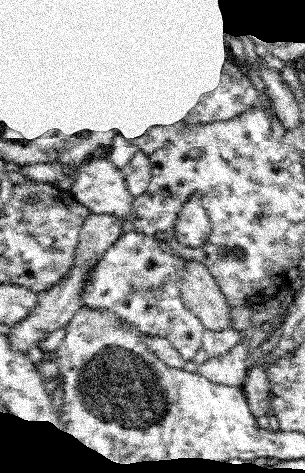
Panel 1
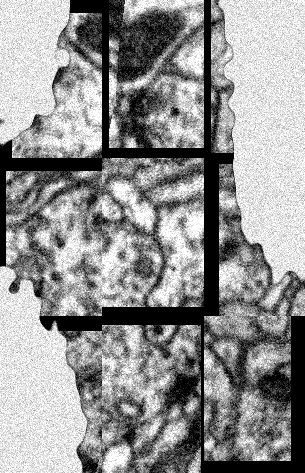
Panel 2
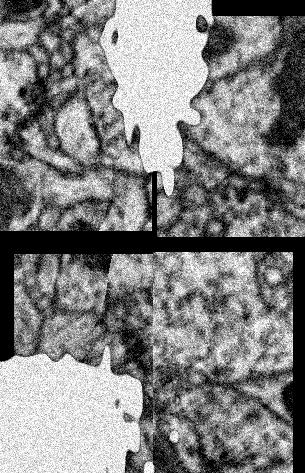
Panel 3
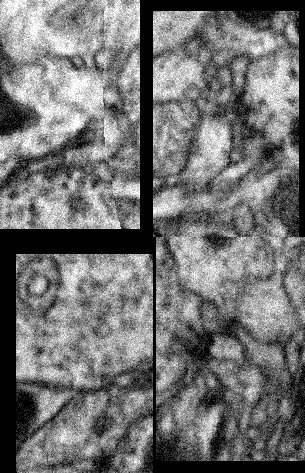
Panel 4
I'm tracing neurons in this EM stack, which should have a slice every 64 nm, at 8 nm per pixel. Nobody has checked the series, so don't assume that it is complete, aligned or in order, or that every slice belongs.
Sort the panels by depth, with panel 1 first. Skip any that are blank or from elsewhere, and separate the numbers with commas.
1, 2, 3, 4

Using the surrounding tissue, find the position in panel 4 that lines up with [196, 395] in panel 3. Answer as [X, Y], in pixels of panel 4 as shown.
[125, 398]

